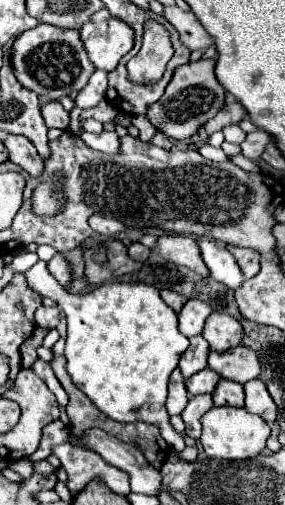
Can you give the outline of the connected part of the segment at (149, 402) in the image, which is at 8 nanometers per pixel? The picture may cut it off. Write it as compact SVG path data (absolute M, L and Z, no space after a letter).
M37 261L29 271L25 271L25 279L31 289L39 291L43 297L55 299L55 303L63 309L67 317L67 343L65 343L65 359L67 371L73 383L93 401L93 405L103 411L107 417L121 423L145 421L153 423L161 429L161 437L175 449L183 451L183 435L177 433L169 421L169 413L165 409L167 401L167 381L171 371L177 367L179 357L189 347L189 339L177 329L177 313L163 303L159 297L159 289L147 283L105 283L95 287L89 293L69 293L65 291L47 271L45 261Z

